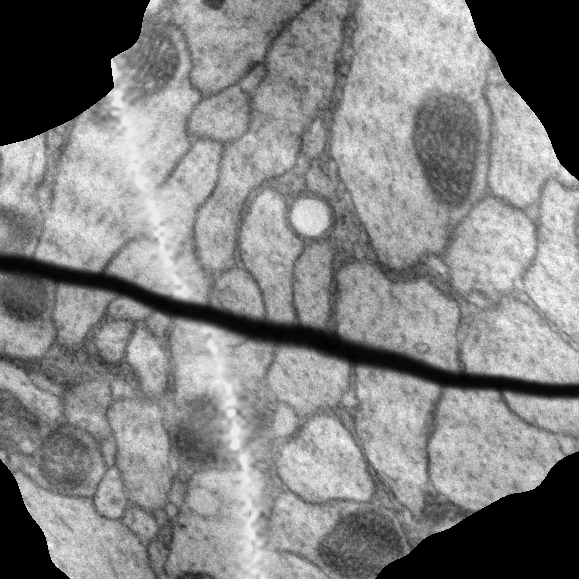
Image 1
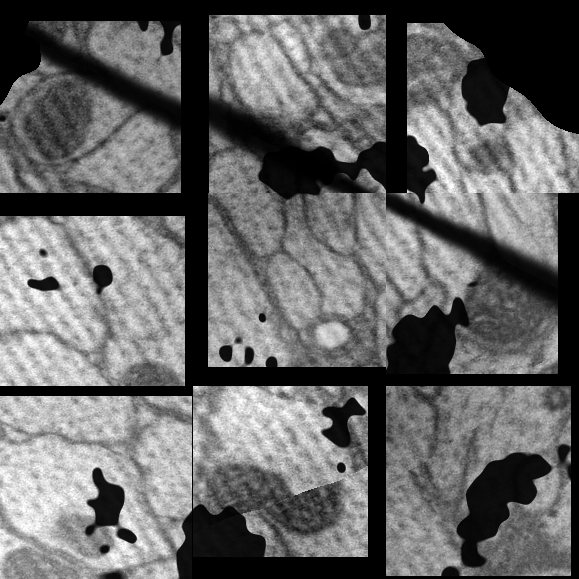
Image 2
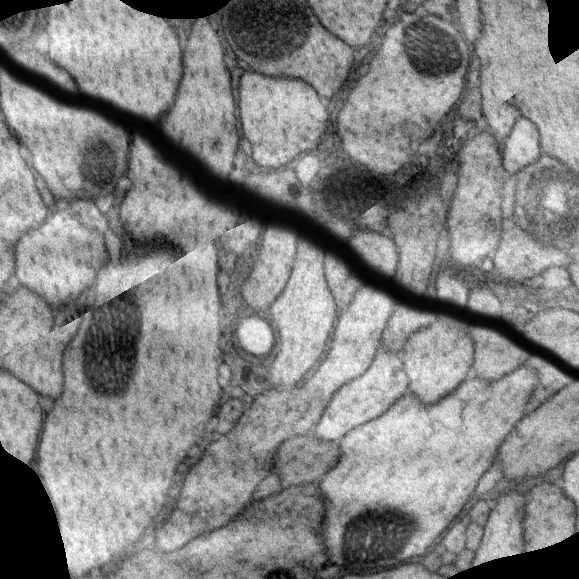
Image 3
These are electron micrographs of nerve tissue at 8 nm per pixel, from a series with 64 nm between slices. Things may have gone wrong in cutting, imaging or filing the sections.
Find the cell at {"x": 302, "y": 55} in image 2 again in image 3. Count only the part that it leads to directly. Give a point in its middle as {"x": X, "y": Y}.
{"x": 523, "y": 148}

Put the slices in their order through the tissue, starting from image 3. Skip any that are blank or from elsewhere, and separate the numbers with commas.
3, 1, 2

